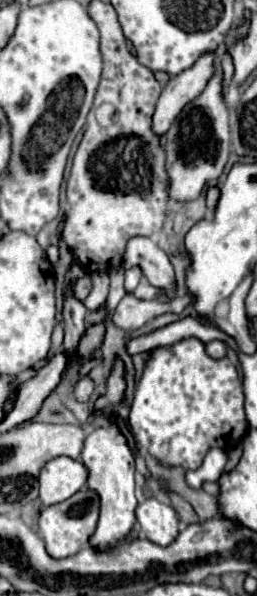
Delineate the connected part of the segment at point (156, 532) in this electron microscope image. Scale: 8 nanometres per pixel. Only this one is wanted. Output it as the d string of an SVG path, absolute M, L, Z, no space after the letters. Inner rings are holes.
M145 499L135 509L145 537L157 545L169 545L179 533L179 519L171 505L157 499Z

